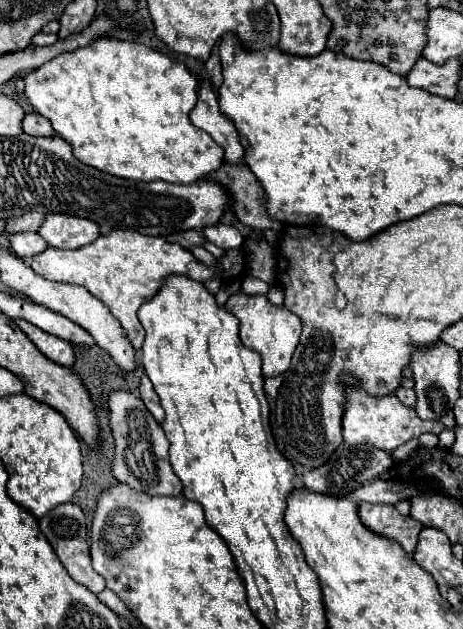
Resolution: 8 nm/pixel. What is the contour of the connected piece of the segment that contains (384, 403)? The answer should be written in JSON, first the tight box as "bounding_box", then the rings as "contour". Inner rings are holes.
{"bounding_box":[343,378,445,452],"contour":[[[349,378],[347,384],[347,406],[345,406],[345,416],[343,416],[343,438],[345,444],[349,446],[377,446],[379,450],[391,452],[397,446],[419,438],[425,432],[431,434],[439,434],[445,426],[441,426],[441,422],[429,422],[429,420],[421,420],[417,418],[415,410],[401,404],[397,400],[395,394],[383,396],[383,398],[371,398],[367,396],[353,378]]]}

